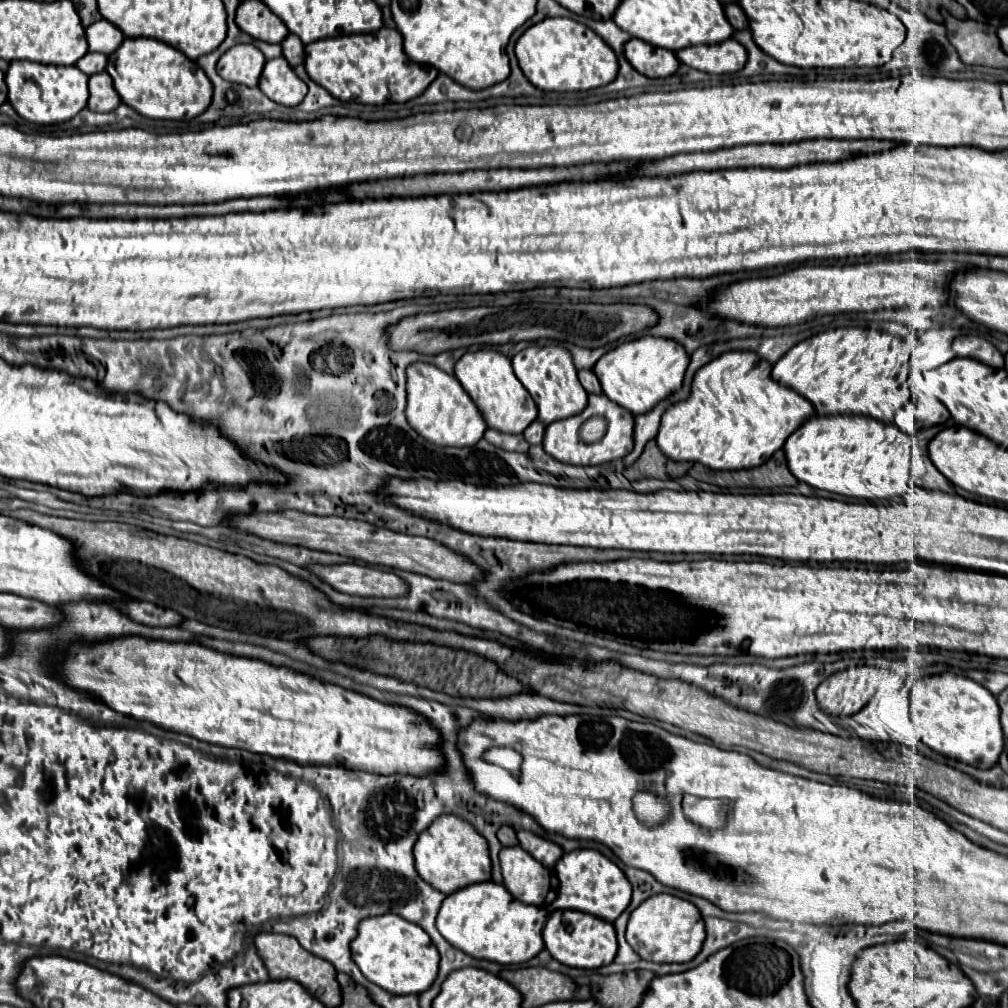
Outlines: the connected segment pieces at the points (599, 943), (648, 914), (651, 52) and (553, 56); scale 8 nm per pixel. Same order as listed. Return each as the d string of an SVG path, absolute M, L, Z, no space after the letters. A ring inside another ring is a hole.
M554 911L548 915L548 921L542 931L546 949L550 955L568 965L568 967L578 967L578 969L598 969L602 965L608 965L614 961L616 951L618 951L618 941L616 941L616 931L614 925L598 919L594 915L586 915L582 911Z
M666 893L652 895L648 901L642 901L632 911L626 929L626 941L634 947L634 951L642 959L654 963L686 963L700 953L704 939L706 933L700 911L692 903Z
M630 39L624 45L624 55L628 63L646 77L668 77L680 65L674 51L652 47L650 43L644 43L640 39Z
M554 17L526 29L516 41L516 59L526 79L542 91L590 91L616 79L618 61L614 51L586 25Z

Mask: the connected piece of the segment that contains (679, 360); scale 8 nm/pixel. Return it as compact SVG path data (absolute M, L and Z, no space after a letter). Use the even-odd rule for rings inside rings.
M640 337L608 351L596 365L594 373L608 399L628 409L632 415L648 413L660 399L666 399L682 387L684 371L688 367L688 353L680 343L660 337Z

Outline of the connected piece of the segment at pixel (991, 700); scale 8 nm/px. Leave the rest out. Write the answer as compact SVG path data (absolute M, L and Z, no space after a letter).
M954 673L916 679L910 691L910 717L916 725L918 737L932 751L980 769L998 763L1004 747L1000 707L996 697L976 681Z

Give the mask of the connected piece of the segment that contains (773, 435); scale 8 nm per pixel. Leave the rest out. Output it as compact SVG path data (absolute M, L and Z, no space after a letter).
M728 351L720 357L712 359L704 367L700 367L692 381L692 393L686 401L672 405L662 415L662 425L656 435L656 443L668 459L702 459L694 463L702 463L710 469L732 471L732 469L750 469L766 463L784 443L786 439L816 411L812 403L808 403L796 391L776 383L770 377L772 365L760 359L752 351Z

